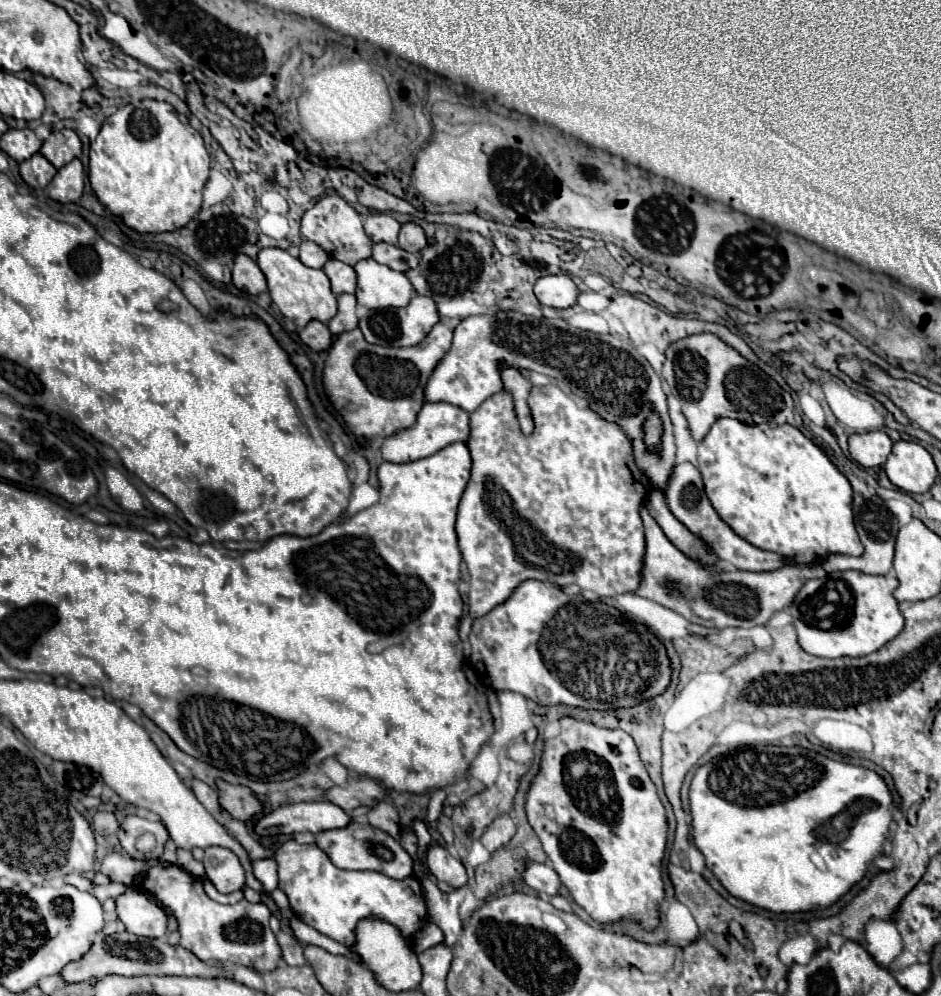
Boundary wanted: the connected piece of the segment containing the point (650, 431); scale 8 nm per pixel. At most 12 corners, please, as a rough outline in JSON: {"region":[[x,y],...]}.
{"region":[[654,409],[642,423],[648,451],[658,453],[662,421]]}

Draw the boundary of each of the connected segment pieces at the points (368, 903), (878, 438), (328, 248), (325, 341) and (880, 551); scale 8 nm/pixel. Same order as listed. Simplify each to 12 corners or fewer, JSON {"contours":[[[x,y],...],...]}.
{"contours":[[[314,843],[276,851],[306,925],[356,943],[358,921],[406,939],[428,923],[422,883],[344,871]],[[884,431],[848,437],[850,455],[862,467],[882,467],[892,451]],[[326,195],[302,217],[302,235],[348,265],[372,257],[362,217]],[[310,321],[300,339],[314,351],[332,345],[332,333],[322,321]],[[868,487],[854,493],[860,557],[831,554],[827,573],[892,571],[898,521]]]}

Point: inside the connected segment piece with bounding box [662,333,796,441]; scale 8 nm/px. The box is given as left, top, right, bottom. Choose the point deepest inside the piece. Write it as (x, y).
(711, 380)

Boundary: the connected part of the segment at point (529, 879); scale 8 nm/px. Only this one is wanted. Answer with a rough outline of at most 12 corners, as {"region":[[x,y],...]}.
{"region":[[530,863],[524,881],[550,897],[562,889],[558,873],[544,863]]}

